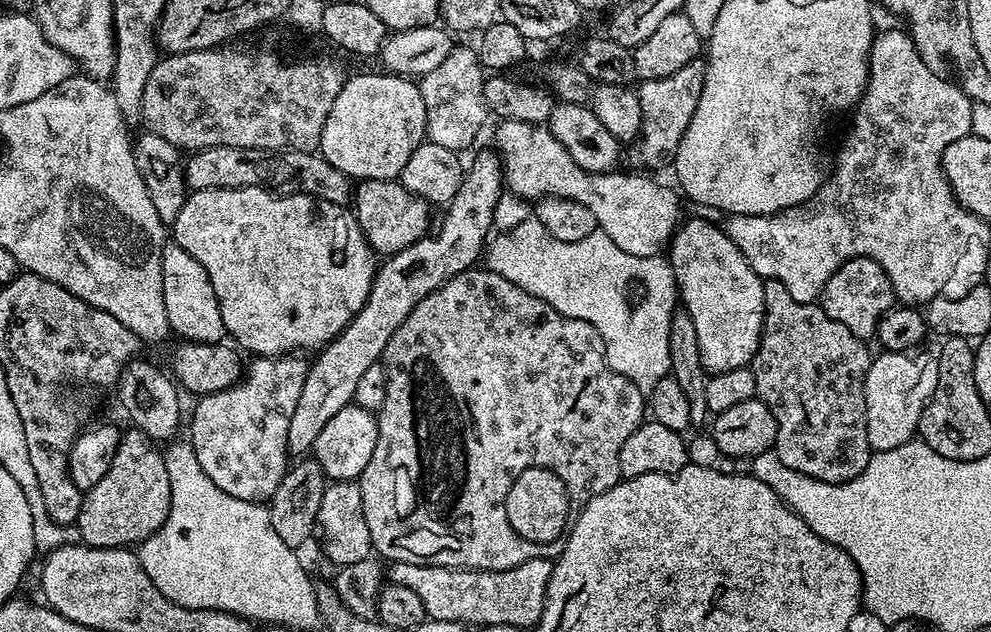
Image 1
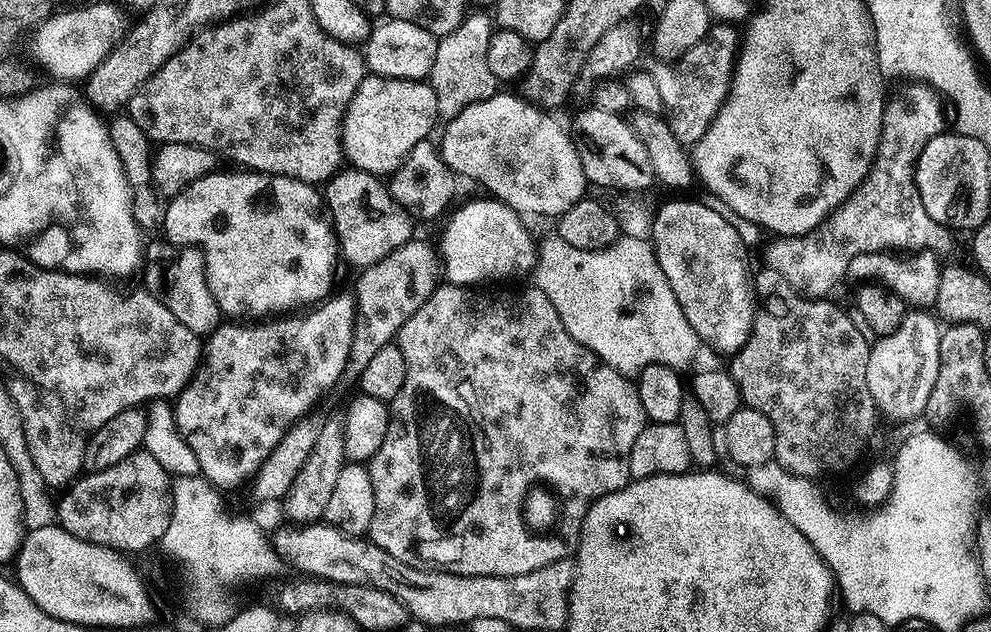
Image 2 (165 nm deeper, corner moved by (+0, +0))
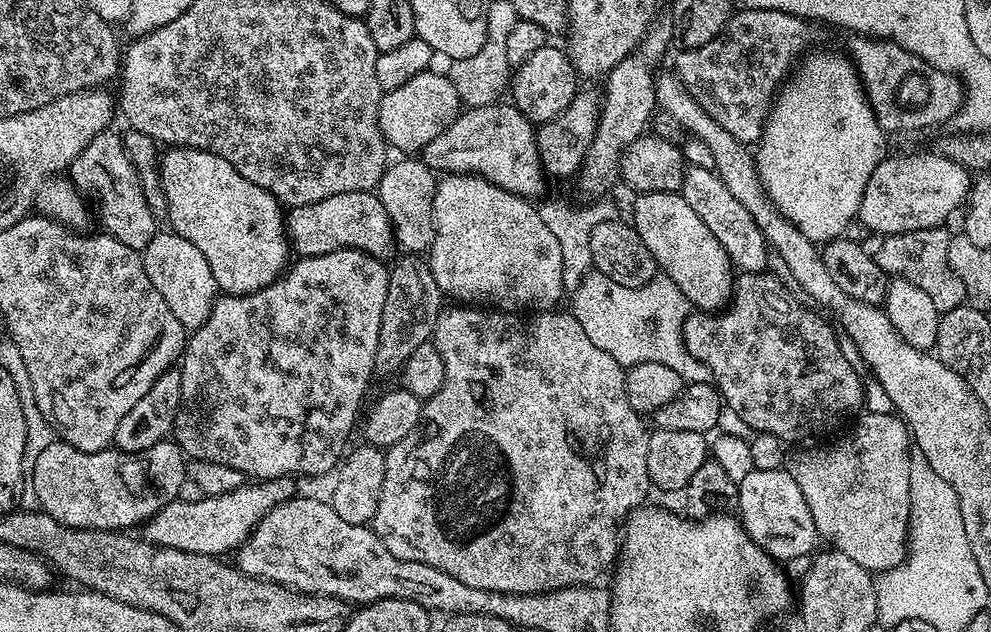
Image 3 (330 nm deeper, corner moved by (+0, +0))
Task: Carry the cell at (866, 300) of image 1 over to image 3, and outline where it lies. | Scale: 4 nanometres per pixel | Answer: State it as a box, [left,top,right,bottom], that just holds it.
[874,227,968,313]

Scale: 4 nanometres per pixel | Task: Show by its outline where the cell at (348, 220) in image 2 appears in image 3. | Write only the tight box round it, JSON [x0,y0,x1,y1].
[286,191,397,261]

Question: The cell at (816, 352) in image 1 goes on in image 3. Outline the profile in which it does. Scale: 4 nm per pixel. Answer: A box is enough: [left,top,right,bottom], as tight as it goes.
[684,270,864,442]

